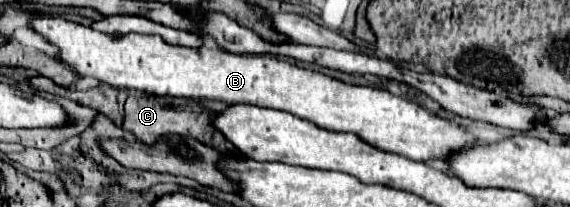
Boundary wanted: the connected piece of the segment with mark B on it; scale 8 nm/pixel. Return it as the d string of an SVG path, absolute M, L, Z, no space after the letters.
M32 18L30 26L34 32L38 32L42 38L46 38L52 46L58 48L56 58L70 66L80 76L92 76L100 80L102 84L124 88L124 90L138 90L146 94L156 96L186 96L186 98L208 98L218 100L226 104L252 104L262 108L276 108L290 112L298 118L310 120L320 128L334 130L334 132L352 132L358 134L364 142L370 142L370 146L378 146L380 150L386 150L390 154L400 154L410 160L444 160L450 152L460 150L464 146L476 144L476 138L468 132L460 130L458 124L448 122L436 114L430 114L428 110L420 108L416 102L410 102L400 96L392 96L388 90L370 88L370 86L352 86L344 84L336 78L330 78L320 72L312 72L306 68L298 68L286 60L278 60L268 54L232 54L222 48L186 48L186 46L172 46L166 44L160 36L146 36L146 34L126 34L126 36L110 36L104 32L98 32L90 26L82 26L76 22L68 22L64 18Z

